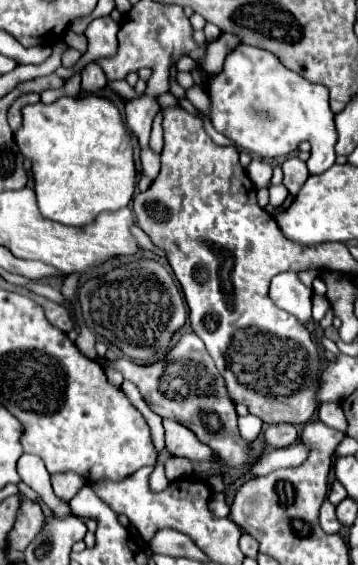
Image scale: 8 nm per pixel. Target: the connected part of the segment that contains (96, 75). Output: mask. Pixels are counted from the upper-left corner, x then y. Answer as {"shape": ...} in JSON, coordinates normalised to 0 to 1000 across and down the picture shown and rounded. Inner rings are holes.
{"shape":[[[251,110],[246,117],[235,117],[229,124],[229,163],[235,166],[251,166],[251,163],[274,163],[296,152],[296,131],[285,127],[285,120],[263,110]]]}

